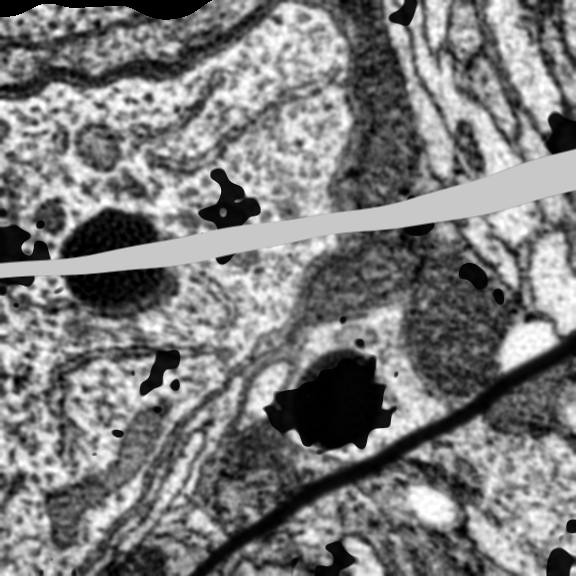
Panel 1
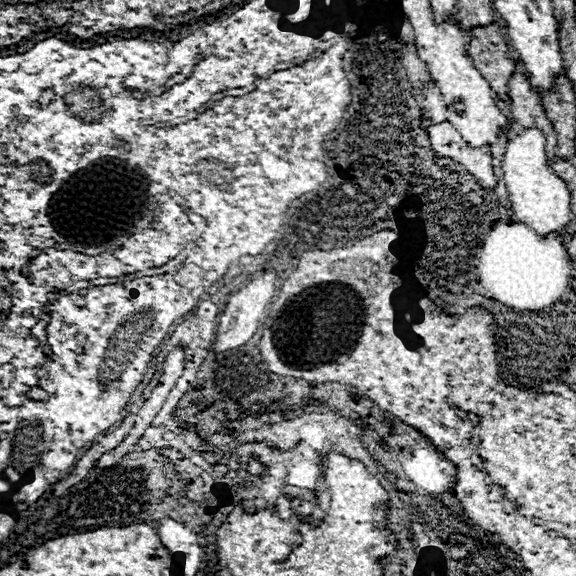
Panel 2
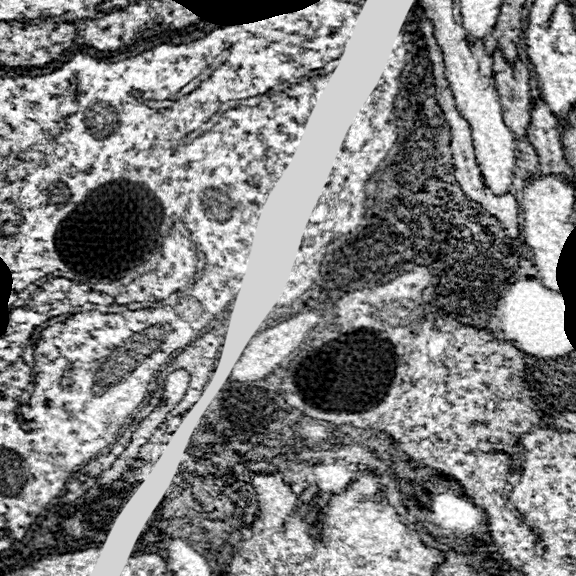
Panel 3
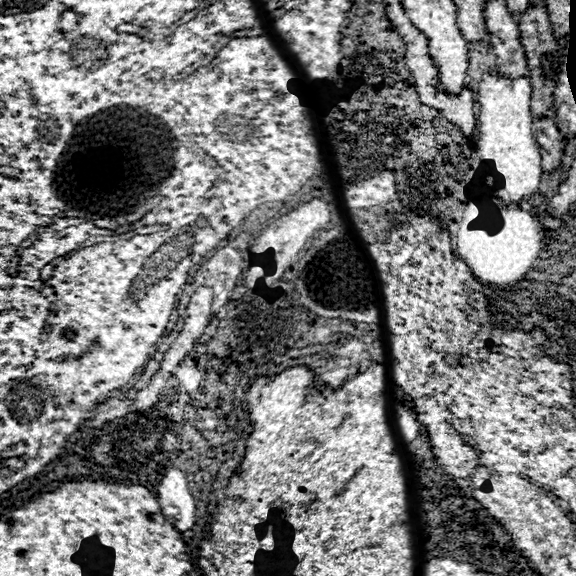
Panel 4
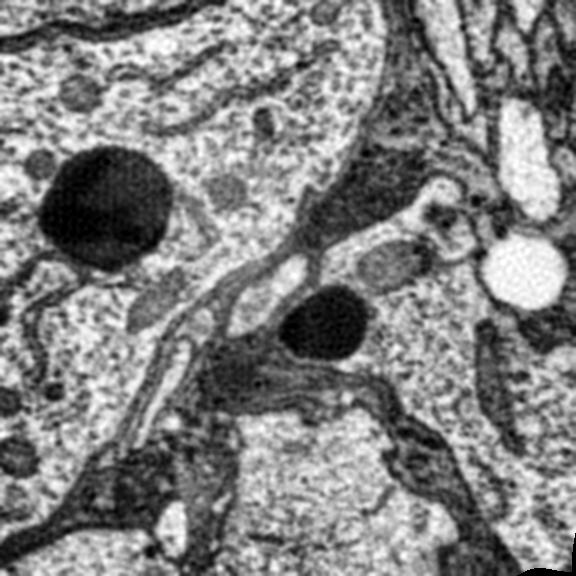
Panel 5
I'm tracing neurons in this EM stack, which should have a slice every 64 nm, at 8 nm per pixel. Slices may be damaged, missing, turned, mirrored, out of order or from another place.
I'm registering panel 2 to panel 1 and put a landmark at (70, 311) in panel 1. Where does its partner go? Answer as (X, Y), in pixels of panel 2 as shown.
(57, 248)

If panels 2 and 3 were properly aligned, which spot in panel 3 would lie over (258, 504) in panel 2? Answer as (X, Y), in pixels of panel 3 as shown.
(274, 536)

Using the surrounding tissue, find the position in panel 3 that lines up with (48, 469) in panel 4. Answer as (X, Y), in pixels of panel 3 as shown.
(32, 539)

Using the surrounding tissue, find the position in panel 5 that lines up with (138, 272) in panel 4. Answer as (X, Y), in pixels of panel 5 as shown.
(119, 324)

